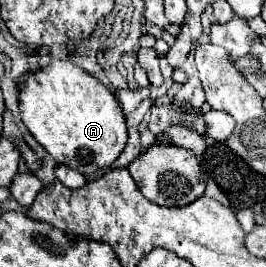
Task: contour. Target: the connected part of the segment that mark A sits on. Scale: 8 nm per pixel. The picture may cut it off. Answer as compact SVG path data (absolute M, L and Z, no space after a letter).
M53 59L21 81L19 111L25 127L47 149L47 153L83 175L109 167L127 143L127 127L115 95L83 67Z

